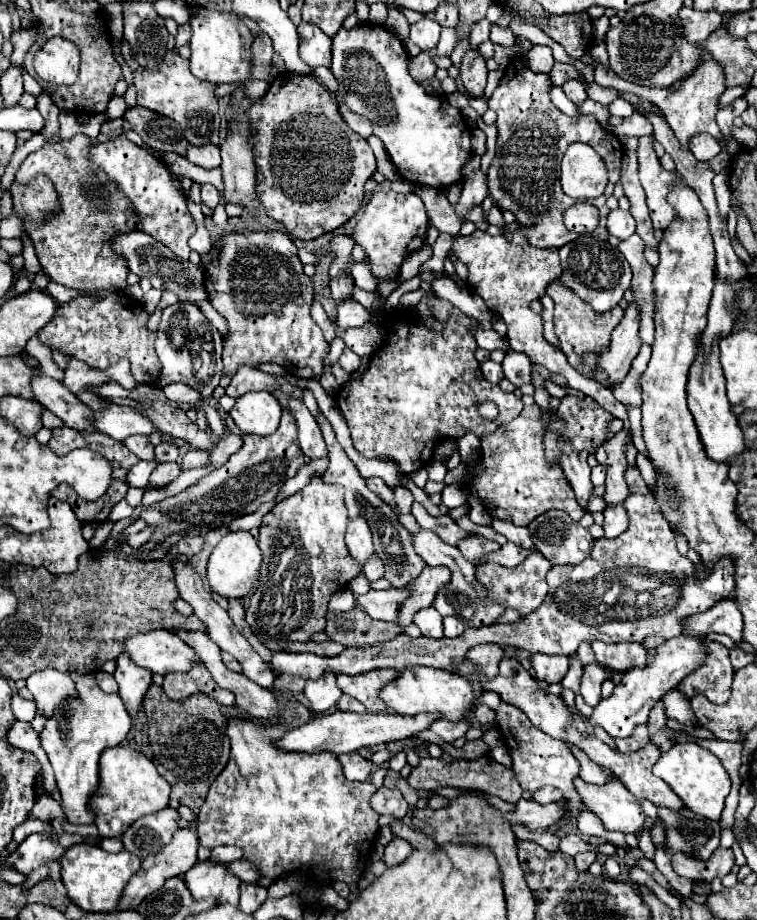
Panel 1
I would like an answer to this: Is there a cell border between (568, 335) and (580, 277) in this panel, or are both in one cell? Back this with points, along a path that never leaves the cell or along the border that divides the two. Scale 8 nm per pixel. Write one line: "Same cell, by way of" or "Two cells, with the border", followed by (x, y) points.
Two cells, with the border (559, 278), (584, 302), (589, 303), (600, 314), (618, 306)

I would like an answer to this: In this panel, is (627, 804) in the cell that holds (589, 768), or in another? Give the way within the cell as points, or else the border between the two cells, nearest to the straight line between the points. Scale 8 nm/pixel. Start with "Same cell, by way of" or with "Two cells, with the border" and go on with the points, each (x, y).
Two cells, with the border (579, 776), (581, 777), (581, 779), (583, 779), (583, 781), (595, 785), (607, 782), (610, 779), (610, 776), (612, 776)

